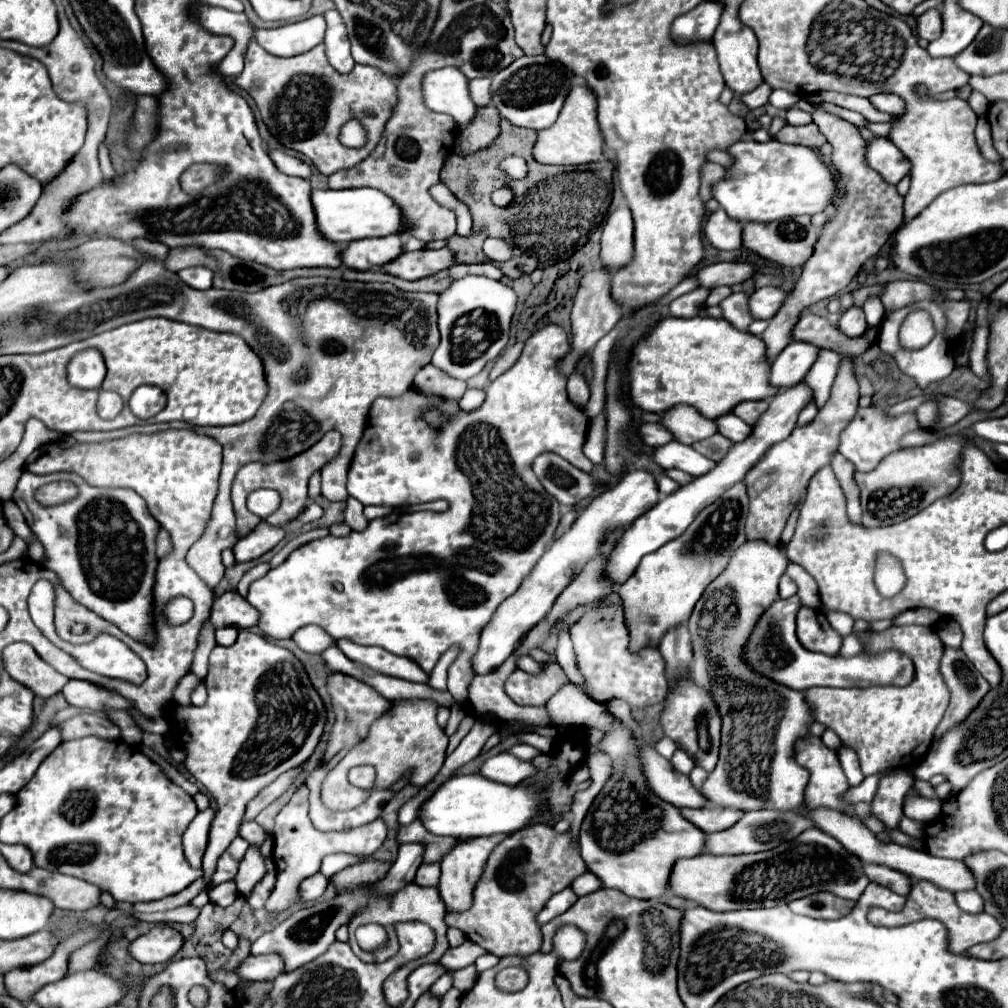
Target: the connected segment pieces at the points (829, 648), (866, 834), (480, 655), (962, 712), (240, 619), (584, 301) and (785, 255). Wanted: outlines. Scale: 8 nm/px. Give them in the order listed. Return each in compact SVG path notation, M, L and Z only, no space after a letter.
M802 607L798 611L796 635L806 649L820 651L826 655L838 655L842 645L842 637L830 627L828 619L820 609Z
M818 809L816 811L816 827L826 831L828 835L836 837L848 851L852 849L852 853L856 853L862 861L866 863L880 863L880 865L888 865L896 871L902 871L906 875L910 875L912 879L920 881L920 879L928 879L934 885L940 885L942 889L948 889L952 893L958 891L966 891L966 889L974 889L974 877L970 873L970 869L962 863L962 861L954 861L954 859L940 859L934 857L926 851L918 851L918 849L910 849L904 845L896 845L896 843L880 843L876 839L876 835L862 825L862 821L854 815L848 813L840 813L834 809Z
M644 469L630 471L628 475L624 475L624 479L616 487L612 487L612 489L604 491L602 495L598 495L596 499L592 499L590 505L580 511L580 515L574 521L574 525L570 527L570 531L564 533L560 539L556 539L548 547L544 557L538 561L534 571L522 581L518 591L514 595L510 595L504 603L500 603L500 607L496 609L496 613L492 615L488 625L484 625L484 629L480 631L478 651L472 657L474 673L486 675L486 673L498 669L510 657L510 653L516 649L516 643L522 639L522 635L548 615L548 609L552 609L560 589L564 589L572 581L572 577L576 573L580 573L580 569L592 557L598 555L598 549L600 549L600 543L604 541L604 537L608 533L612 533L612 529L618 529L620 525L630 525L636 517L640 517L642 513L652 509L652 505L656 505L658 501L660 501L660 493L658 493L656 477Z
M946 647L942 657L942 677L952 693L950 705L942 723L938 725L934 737L940 737L950 727L958 725L966 719L966 715L982 701L982 697L990 691L988 681L976 671L976 667L966 659L962 649Z
M226 591L222 597L218 597L212 605L212 615L210 623L220 629L220 627L238 627L238 629L248 629L258 625L260 613L238 595L238 591Z
M602 267L588 271L582 281L580 281L580 289L578 295L574 299L574 309L572 309L572 351L564 357L564 361L560 361L560 371L570 375L576 369L578 357L586 355L590 349L594 349L594 345L622 319L622 309L618 303L612 301L610 297L610 273Z
M808 215L784 219L784 221L772 221L772 223L754 223L754 221L744 223L744 247L784 267L804 265L804 261L812 255L816 241L818 241L818 233Z

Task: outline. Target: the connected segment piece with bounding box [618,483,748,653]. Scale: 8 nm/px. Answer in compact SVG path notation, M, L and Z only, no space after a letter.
M736 483L728 491L724 491L724 495L718 501L708 505L680 537L668 541L658 551L646 555L640 561L638 569L634 571L634 575L626 583L620 585L618 595L620 595L622 607L624 607L624 617L626 617L624 623L626 623L626 629L628 629L628 635L630 635L630 647L628 649L632 653L638 653L638 651L642 651L646 647L658 647L662 637L670 629L682 627L688 621L688 617L690 617L696 601L702 597L704 589L726 569L732 553L746 541L746 535L744 535L746 515L748 515L746 485L744 483Z

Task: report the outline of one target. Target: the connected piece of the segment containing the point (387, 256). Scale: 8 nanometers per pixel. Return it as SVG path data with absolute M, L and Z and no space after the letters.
M398 235L378 237L378 239L358 239L342 247L344 265L350 269L370 271L394 261L404 253L404 243Z

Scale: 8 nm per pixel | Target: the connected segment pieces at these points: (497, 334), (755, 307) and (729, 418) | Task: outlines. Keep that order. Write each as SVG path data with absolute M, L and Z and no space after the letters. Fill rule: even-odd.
M468 275L464 279L454 281L450 285L450 289L440 293L440 303L438 303L440 345L434 351L432 365L442 369L446 375L450 375L454 379L462 379L462 381L478 375L484 369L484 365L488 361L496 359L498 353L506 347L508 335L510 335L510 321L516 311L516 303L518 303L518 297L516 297L514 289L510 289L502 281L494 281L488 277L476 277L476 275ZM476 311L480 311L478 315L482 315L482 317L474 319L474 323L470 327L472 333L464 339L452 339L452 329L454 329L456 321L460 317L472 315Z
M762 287L754 295L750 295L750 311L756 319L770 319L776 315L780 305L786 299L786 291L782 287Z
M728 413L728 415L724 415L724 417L718 417L718 419L716 419L716 425L718 425L720 433L722 433L724 437L732 439L734 443L744 441L744 439L750 435L750 431L752 431L752 427L750 427L748 423L744 423L740 417L736 417L734 413Z

